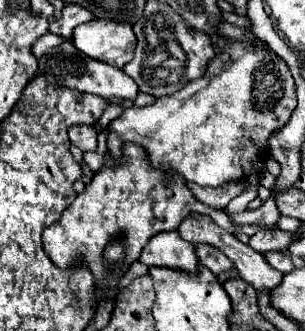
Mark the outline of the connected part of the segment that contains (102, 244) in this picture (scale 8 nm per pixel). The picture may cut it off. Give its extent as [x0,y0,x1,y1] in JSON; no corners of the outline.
[44,144,262,288]

